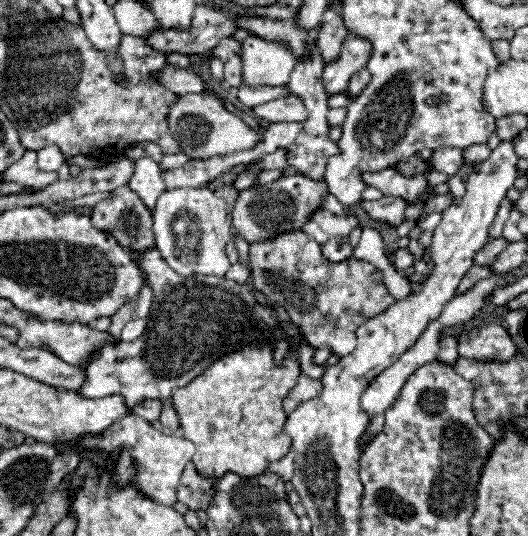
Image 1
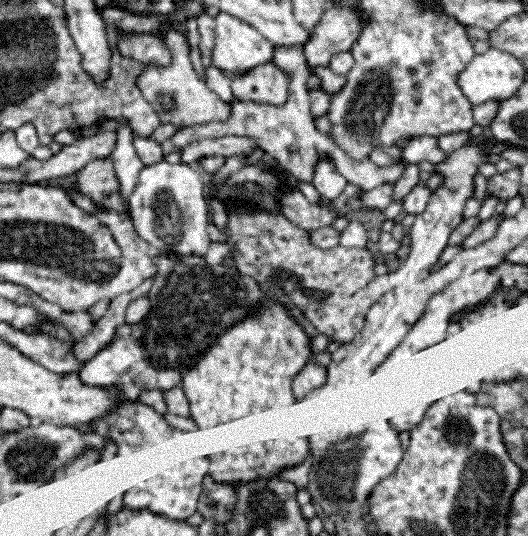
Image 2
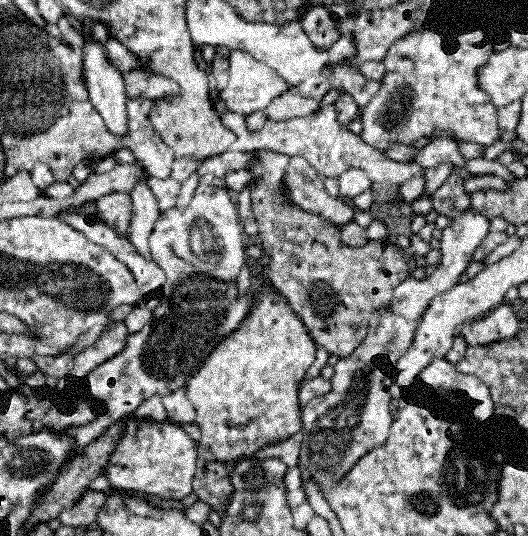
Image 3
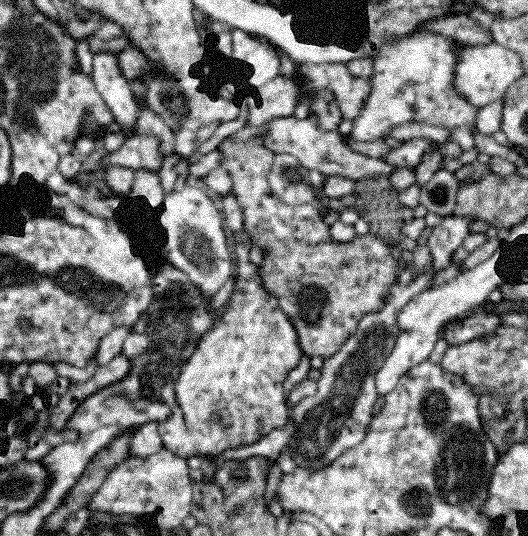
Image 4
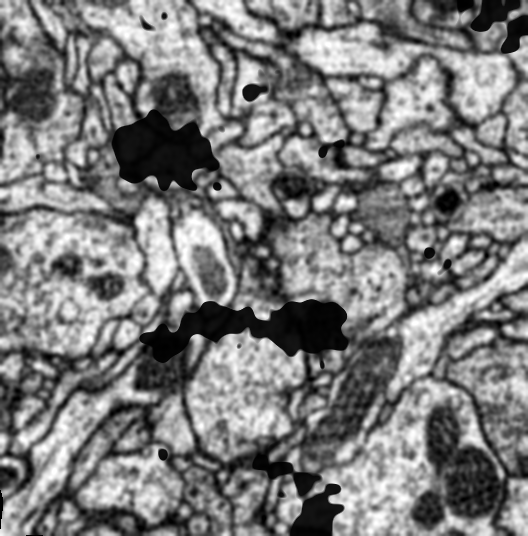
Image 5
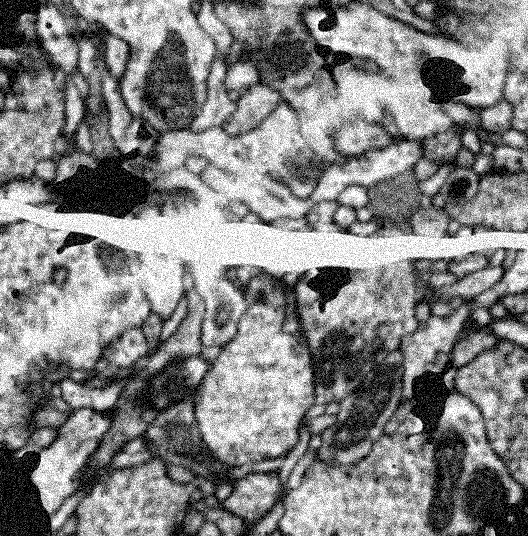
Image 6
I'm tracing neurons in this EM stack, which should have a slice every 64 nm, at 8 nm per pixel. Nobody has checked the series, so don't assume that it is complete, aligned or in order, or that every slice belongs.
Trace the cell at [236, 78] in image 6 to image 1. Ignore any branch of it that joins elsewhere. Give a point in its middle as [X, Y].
[265, 63]

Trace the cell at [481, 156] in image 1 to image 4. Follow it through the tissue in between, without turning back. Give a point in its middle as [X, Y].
[449, 150]

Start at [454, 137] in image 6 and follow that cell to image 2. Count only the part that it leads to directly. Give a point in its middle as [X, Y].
[406, 185]

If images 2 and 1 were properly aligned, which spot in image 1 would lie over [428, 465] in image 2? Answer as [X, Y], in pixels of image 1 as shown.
[406, 443]

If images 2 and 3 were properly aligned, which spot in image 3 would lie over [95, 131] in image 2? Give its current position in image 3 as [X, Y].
[109, 167]

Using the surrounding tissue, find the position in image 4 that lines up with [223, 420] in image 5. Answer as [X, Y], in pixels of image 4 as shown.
[217, 408]

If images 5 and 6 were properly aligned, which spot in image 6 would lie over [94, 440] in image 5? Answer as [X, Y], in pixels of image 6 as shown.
[101, 449]

